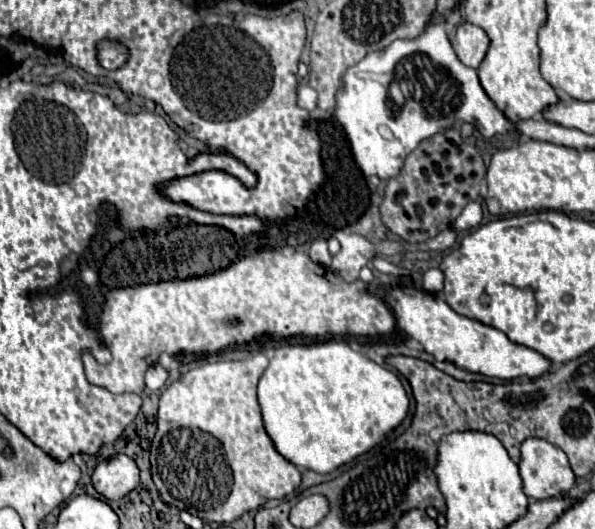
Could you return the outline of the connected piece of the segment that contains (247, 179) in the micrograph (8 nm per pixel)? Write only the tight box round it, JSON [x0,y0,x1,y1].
[222,170,256,188]

